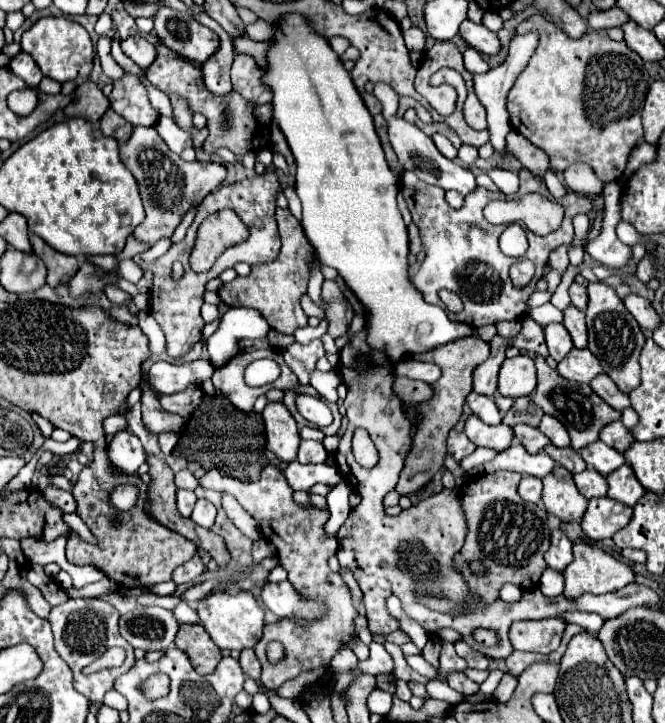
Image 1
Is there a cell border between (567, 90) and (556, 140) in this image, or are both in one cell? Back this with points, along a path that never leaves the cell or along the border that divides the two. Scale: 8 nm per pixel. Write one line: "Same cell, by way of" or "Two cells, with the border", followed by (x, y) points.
Same cell, by way of (559, 115)

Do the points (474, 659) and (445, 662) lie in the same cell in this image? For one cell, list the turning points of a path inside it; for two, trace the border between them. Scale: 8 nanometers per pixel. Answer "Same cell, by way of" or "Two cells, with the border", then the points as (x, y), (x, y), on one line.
Two cells, with the border (454, 645), (456, 654), (458, 654), (458, 656), (461, 656), (466, 661), (467, 668)

